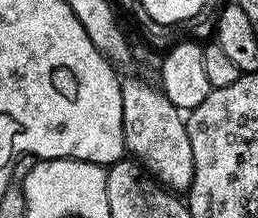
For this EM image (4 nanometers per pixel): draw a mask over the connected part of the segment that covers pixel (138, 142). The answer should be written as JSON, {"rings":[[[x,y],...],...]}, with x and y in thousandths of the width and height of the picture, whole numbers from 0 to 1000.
{"rings":[[[543,358],[469,362],[469,560],[481,569],[481,633],[492,702],[624,849],[674,881],[725,876],[744,835],[744,679],[729,647],[717,546],[705,514],[601,390],[581,394]]]}

